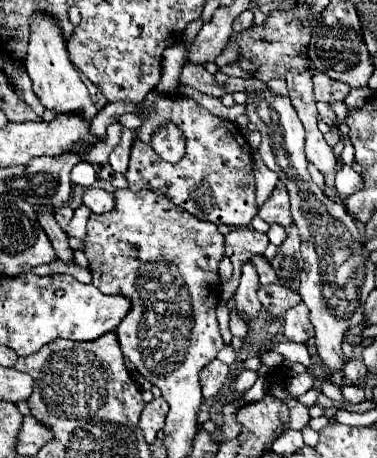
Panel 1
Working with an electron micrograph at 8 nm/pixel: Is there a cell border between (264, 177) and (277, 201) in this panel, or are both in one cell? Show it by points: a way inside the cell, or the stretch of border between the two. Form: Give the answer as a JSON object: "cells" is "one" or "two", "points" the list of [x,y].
{"cells":"two","points":[[259,209],[264,205],[264,202],[266,202],[267,197],[272,193],[272,190],[276,187],[276,184],[280,182]]}

